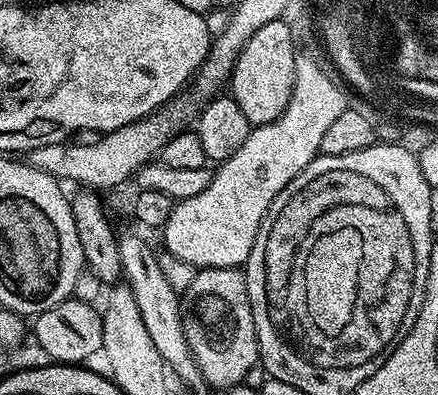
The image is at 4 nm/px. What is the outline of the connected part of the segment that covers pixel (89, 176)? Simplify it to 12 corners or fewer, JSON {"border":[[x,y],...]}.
{"border":[[173,98],[146,118],[29,151],[31,166],[95,192],[131,181],[200,106]]}

